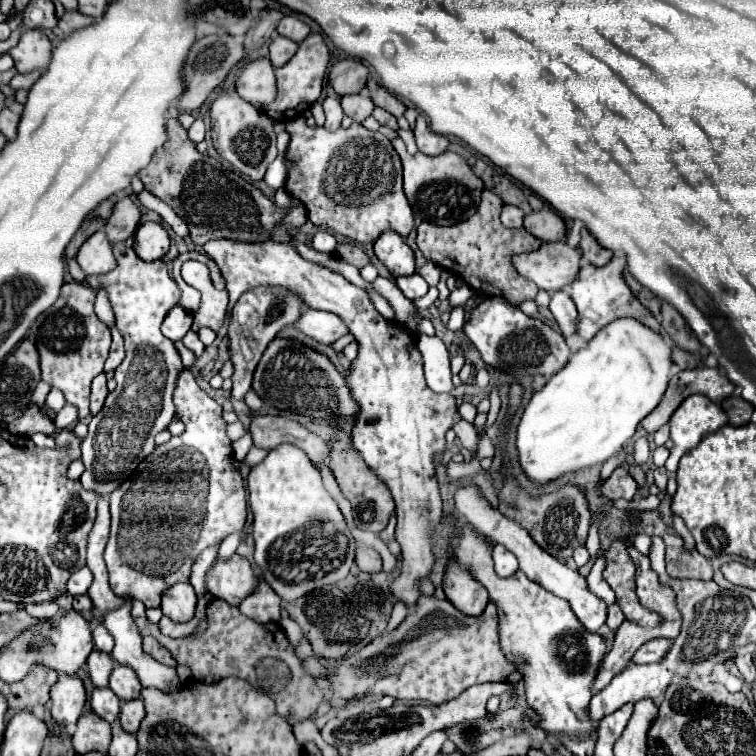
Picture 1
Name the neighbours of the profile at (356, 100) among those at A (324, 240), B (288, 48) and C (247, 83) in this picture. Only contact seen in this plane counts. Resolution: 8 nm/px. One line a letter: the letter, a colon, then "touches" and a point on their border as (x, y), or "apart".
A: apart
B: apart
C: apart

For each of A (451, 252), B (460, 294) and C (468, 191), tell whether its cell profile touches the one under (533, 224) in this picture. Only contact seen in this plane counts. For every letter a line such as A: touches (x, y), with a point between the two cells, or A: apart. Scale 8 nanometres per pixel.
A: touches (532, 234)
B: apart
C: apart

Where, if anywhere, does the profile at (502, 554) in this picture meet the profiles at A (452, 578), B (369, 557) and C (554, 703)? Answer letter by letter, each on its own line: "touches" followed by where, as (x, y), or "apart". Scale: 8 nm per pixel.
A: apart
B: apart
C: touches (495, 570)

